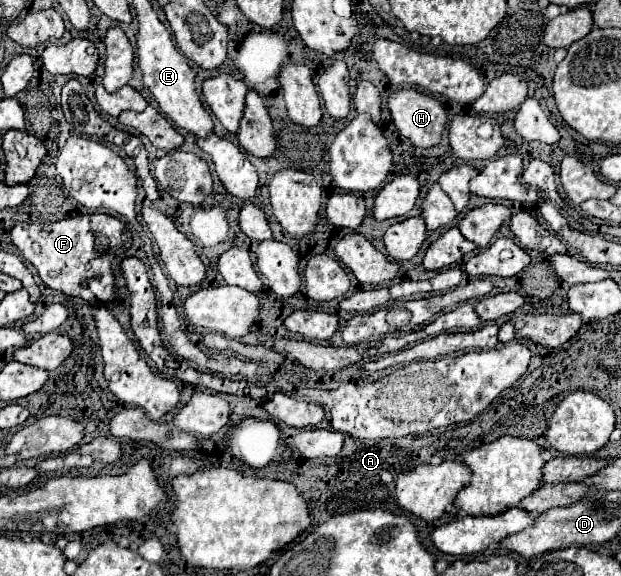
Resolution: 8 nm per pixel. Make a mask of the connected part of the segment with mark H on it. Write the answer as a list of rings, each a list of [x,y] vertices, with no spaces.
[[[399,89],[389,95],[387,107],[391,111],[391,117],[399,135],[409,139],[415,147],[431,149],[441,143],[441,135],[449,123],[449,115],[447,115],[447,107],[439,99],[425,95],[421,91],[415,91],[415,89]]]

